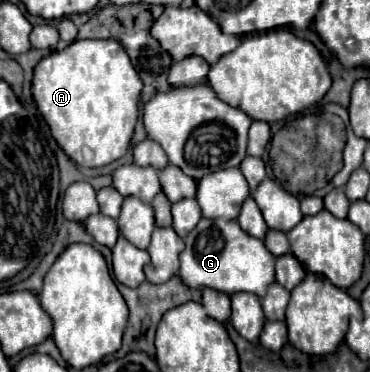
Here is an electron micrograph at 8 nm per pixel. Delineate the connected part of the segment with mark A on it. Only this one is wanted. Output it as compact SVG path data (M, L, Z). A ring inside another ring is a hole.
M84 39L74 41L64 51L52 51L36 65L32 79L32 97L46 119L52 137L58 147L82 167L104 167L126 155L138 119L140 91L140 77L136 75L124 47L116 39Z

